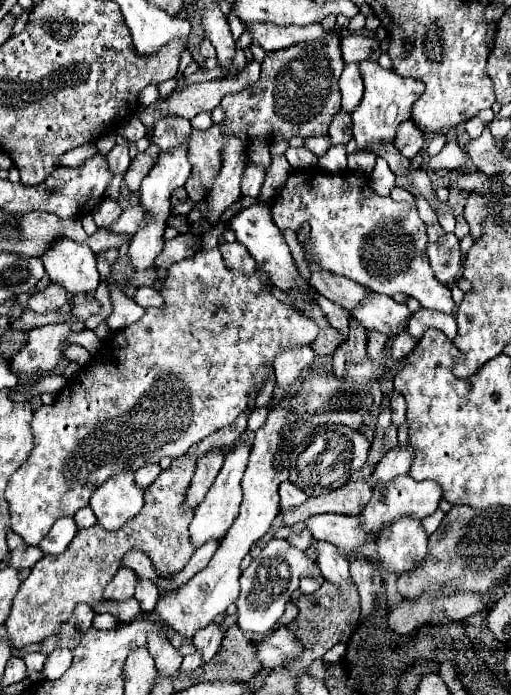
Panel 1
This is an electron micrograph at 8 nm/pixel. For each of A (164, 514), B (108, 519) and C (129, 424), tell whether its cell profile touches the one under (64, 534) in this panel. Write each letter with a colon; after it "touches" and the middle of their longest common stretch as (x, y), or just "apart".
A: touches (66, 546)
B: apart
C: touches (52, 526)

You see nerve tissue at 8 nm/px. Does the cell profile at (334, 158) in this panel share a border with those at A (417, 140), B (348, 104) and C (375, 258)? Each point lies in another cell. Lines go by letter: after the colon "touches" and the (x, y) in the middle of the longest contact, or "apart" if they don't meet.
A: apart
B: apart
C: touches (329, 173)

